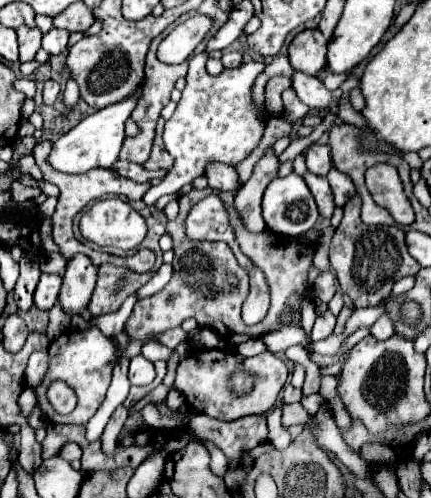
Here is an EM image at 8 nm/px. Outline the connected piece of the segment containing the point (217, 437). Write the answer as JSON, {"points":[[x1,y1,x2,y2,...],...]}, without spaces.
{"points":[[197,414,187,418,187,426,193,428,199,438,205,438,221,448,231,460,237,460,257,444,267,442,265,416,245,416,233,422,221,422,206,414]]}

